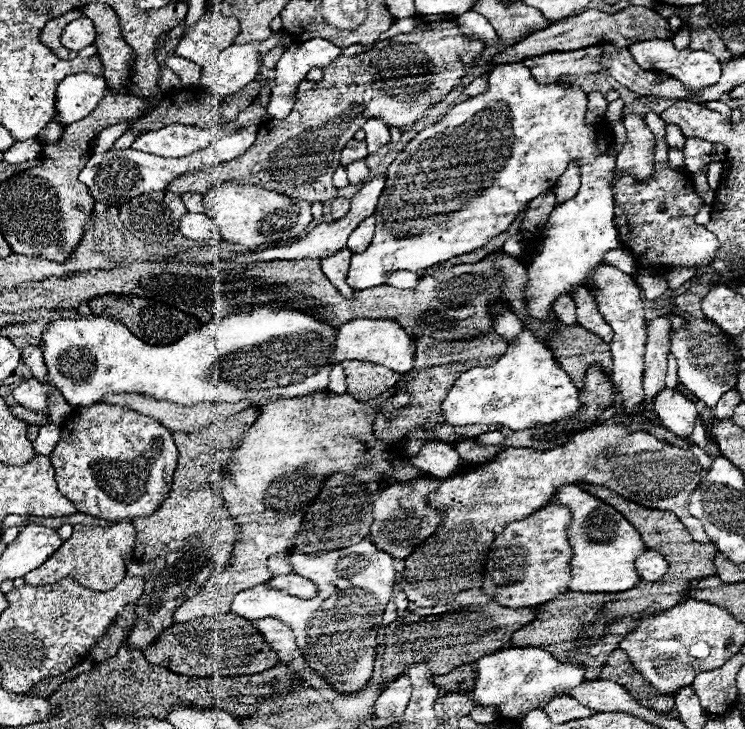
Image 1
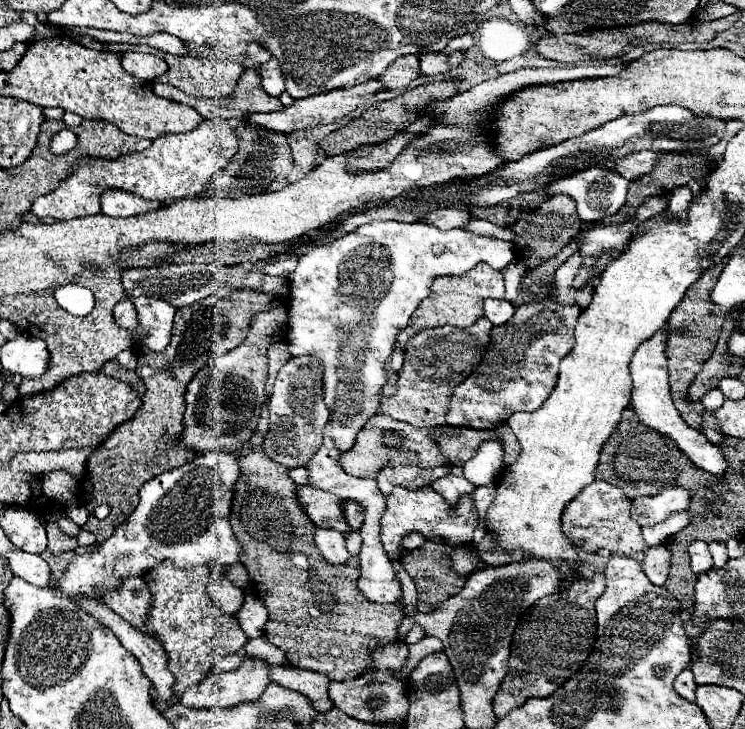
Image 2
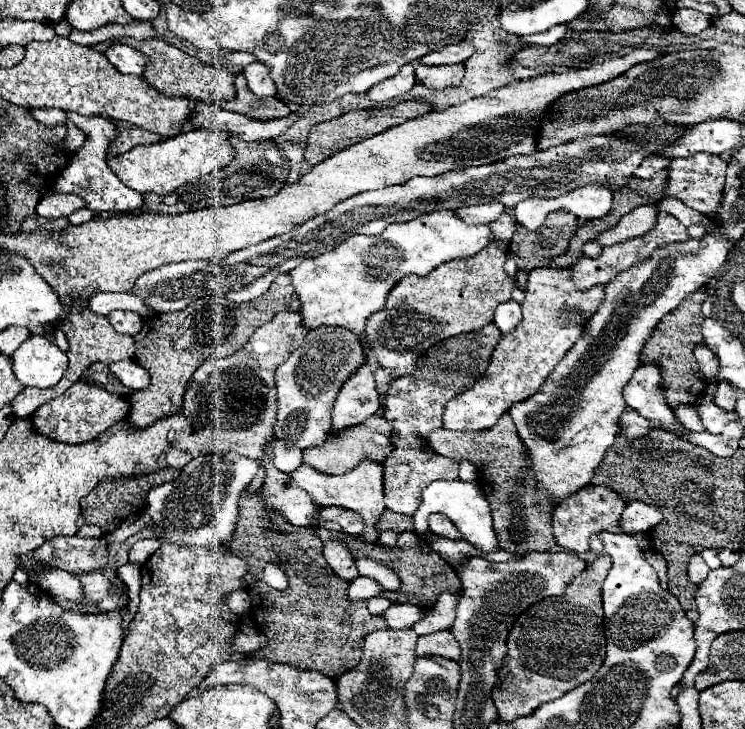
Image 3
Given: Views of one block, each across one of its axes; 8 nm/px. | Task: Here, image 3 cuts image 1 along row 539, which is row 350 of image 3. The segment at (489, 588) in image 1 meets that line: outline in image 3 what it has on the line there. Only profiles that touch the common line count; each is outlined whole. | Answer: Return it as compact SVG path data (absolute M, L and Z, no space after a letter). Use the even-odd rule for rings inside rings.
M542 266L542 268L532 270L524 292L526 292L526 300L522 302L522 314L524 314L522 324L514 332L504 334L504 338L500 340L500 344L496 346L492 354L492 360L490 360L490 366L484 378L476 382L470 390L466 390L464 394L458 394L454 400L448 402L444 410L444 428L448 430L486 430L494 426L496 420L504 412L508 412L508 408L514 402L526 400L528 396L538 392L546 376L554 370L554 366L562 360L562 356L574 346L574 342L584 334L588 320L592 318L592 314L598 310L600 302L604 300L604 284L596 284L588 290L580 290L574 286L574 280L570 278L568 268L554 268L554 266L546 266L546 268Z

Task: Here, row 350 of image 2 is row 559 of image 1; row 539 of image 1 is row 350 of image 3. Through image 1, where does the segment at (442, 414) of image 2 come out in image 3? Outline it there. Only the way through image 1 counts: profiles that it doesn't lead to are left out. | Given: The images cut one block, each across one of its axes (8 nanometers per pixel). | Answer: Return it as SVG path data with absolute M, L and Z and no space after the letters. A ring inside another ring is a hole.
M488 324L478 332L468 332L468 334L460 334L454 338L446 338L444 342L438 342L436 346L432 346L430 350L424 352L424 356L418 360L418 370L414 374L396 378L386 396L384 396L384 418L390 422L394 434L392 434L392 444L394 450L388 454L388 458L384 460L384 500L386 500L386 508L392 512L400 512L406 516L414 516L414 512L418 510L420 502L422 502L422 490L434 482L434 480L458 480L458 462L452 458L444 458L440 454L436 454L432 450L432 446L428 446L428 434L432 430L442 428L440 418L444 414L444 406L456 398L456 394L462 394L464 390L472 388L486 372L488 362L492 358L494 346L498 346L502 334L496 328L496 324ZM698 344L694 348L694 356L708 384L718 384L718 359L704 346Z

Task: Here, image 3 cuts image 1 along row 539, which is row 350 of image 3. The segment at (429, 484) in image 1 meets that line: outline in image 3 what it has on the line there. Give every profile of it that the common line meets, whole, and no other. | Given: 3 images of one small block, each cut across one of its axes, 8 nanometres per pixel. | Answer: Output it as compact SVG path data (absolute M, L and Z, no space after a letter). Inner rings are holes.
M502 214L496 222L488 224L492 230L492 242L474 254L472 258L450 260L428 276L408 274L394 290L390 290L384 310L378 310L366 322L366 344L382 368L392 370L392 380L416 370L416 362L424 350L432 348L444 338L458 336L462 332L482 330L494 318L494 310L500 302L512 300L516 278L504 270L508 244L516 230L516 222Z

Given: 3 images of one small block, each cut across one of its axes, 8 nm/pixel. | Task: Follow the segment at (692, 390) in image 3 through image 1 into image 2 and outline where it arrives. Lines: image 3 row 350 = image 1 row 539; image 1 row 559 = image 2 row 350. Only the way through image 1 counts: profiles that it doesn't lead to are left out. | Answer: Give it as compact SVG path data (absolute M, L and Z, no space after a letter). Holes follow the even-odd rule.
M724 258L718 266L710 266L704 272L704 276L700 276L700 280L690 286L682 302L672 310L668 318L668 328L674 328L674 338L668 340L669 386L674 406L678 408L682 418L692 418L694 410L704 410L700 402L688 402L688 386L692 386L692 382L696 380L696 374L702 370L702 364L712 356L720 336L720 328L724 324L724 314L710 300L710 290L716 284L726 260L728 258Z

